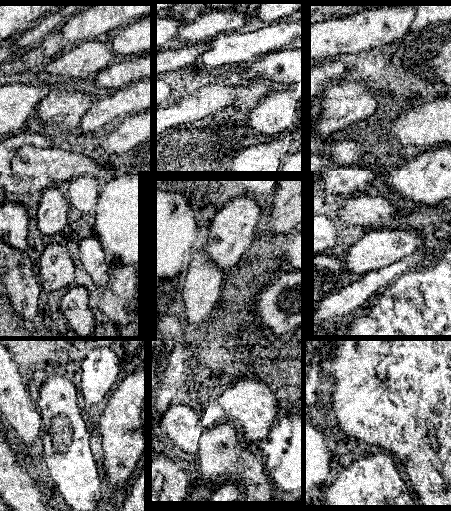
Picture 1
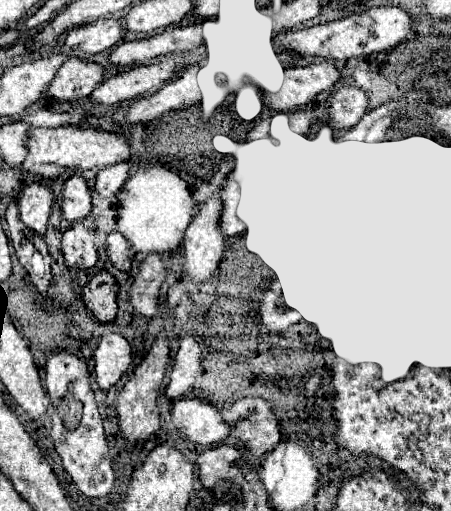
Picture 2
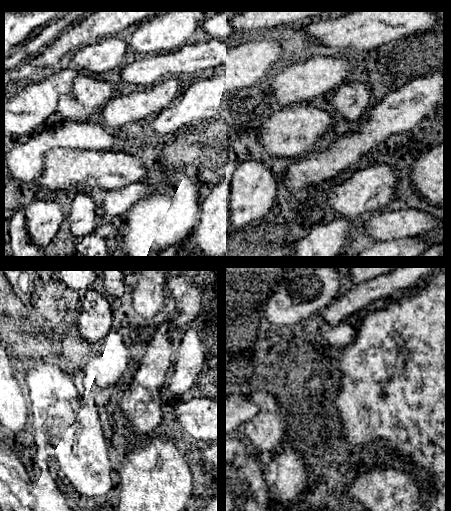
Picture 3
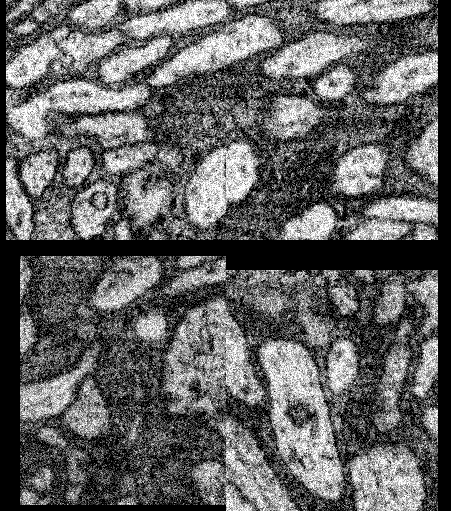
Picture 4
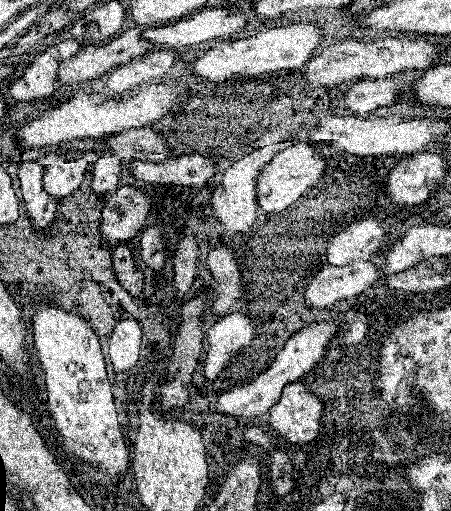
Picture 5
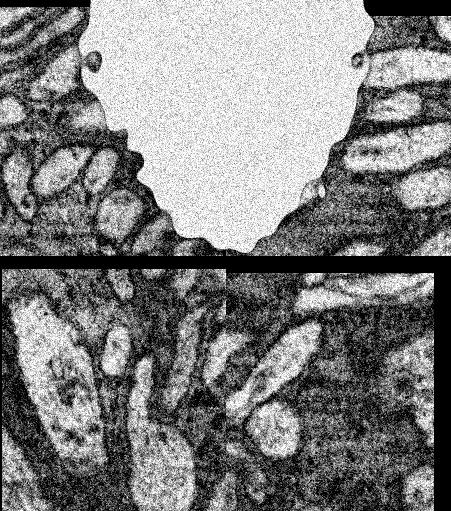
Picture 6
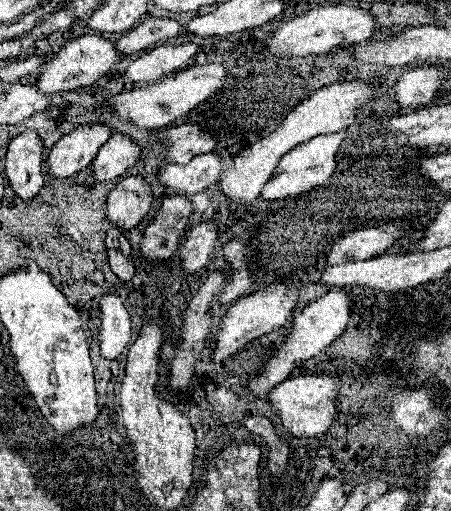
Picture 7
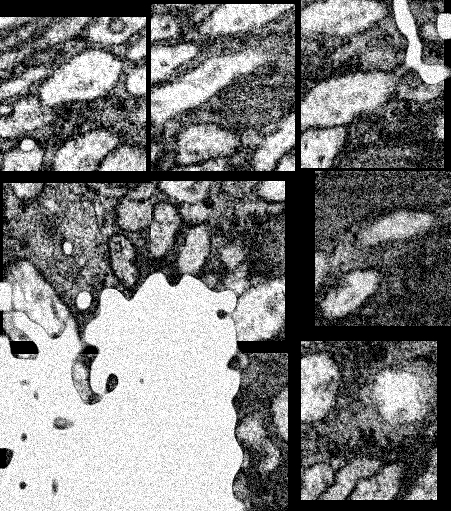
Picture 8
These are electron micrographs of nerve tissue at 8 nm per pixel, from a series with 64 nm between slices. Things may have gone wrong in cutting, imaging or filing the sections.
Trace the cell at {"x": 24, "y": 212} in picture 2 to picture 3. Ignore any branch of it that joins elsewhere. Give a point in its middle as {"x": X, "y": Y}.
{"x": 44, "y": 219}

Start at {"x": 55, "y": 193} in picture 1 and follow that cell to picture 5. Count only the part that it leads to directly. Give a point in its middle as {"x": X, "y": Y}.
{"x": 106, "y": 171}

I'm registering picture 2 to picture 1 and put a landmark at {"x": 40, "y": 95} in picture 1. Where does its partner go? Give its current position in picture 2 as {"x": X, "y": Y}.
{"x": 45, "y": 77}

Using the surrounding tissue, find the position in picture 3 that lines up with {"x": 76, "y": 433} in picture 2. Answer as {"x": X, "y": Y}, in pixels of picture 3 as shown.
{"x": 72, "y": 435}

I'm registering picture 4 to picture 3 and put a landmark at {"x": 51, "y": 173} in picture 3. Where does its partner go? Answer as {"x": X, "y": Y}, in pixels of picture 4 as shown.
{"x": 39, "y": 134}

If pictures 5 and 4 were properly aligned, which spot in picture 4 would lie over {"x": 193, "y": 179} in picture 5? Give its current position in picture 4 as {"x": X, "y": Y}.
{"x": 171, "y": 166}

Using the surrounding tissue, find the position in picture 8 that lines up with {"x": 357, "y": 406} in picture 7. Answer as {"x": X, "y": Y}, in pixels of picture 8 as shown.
{"x": 343, "y": 394}

